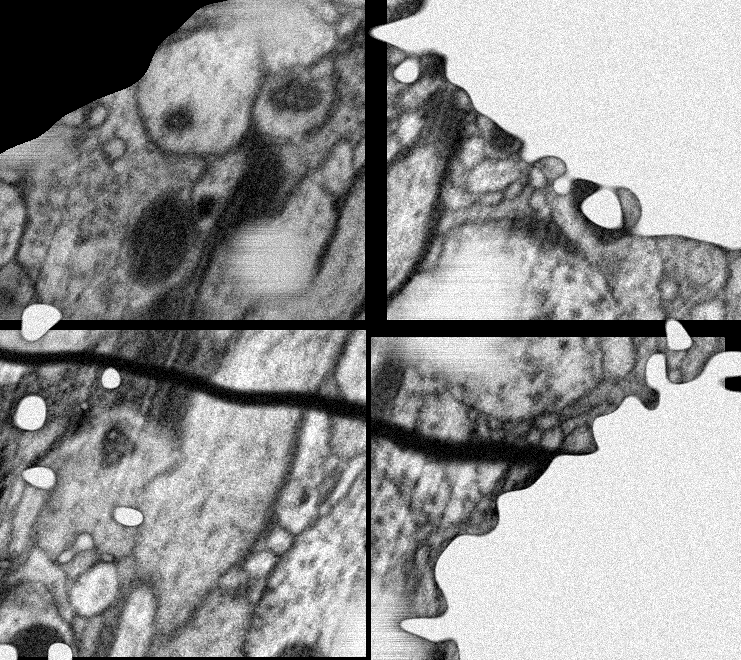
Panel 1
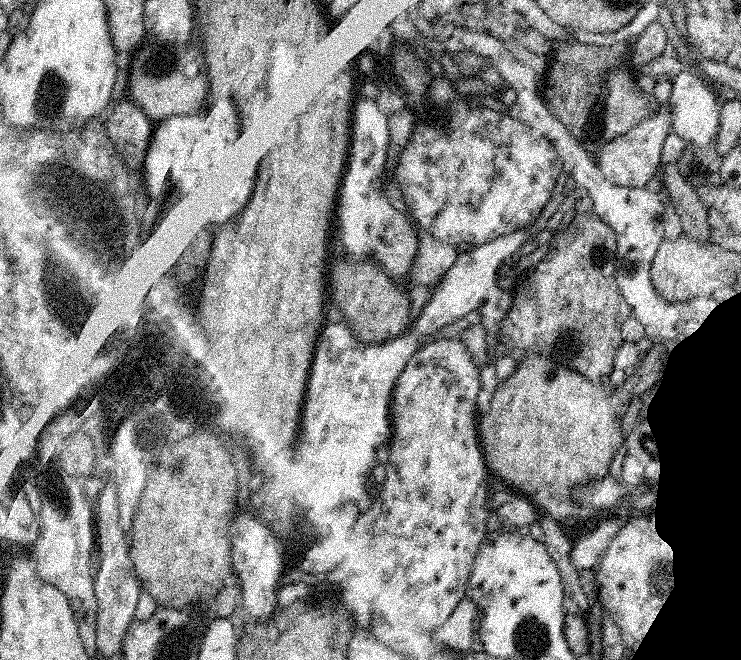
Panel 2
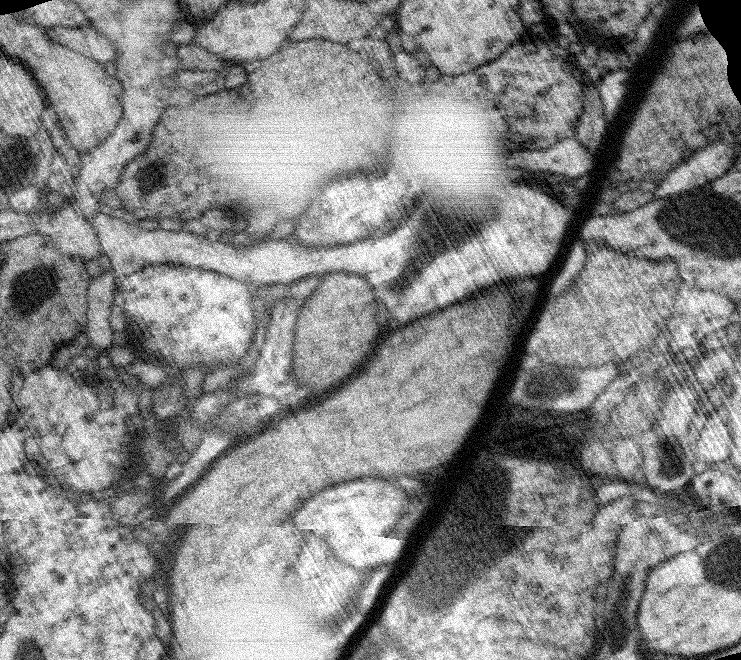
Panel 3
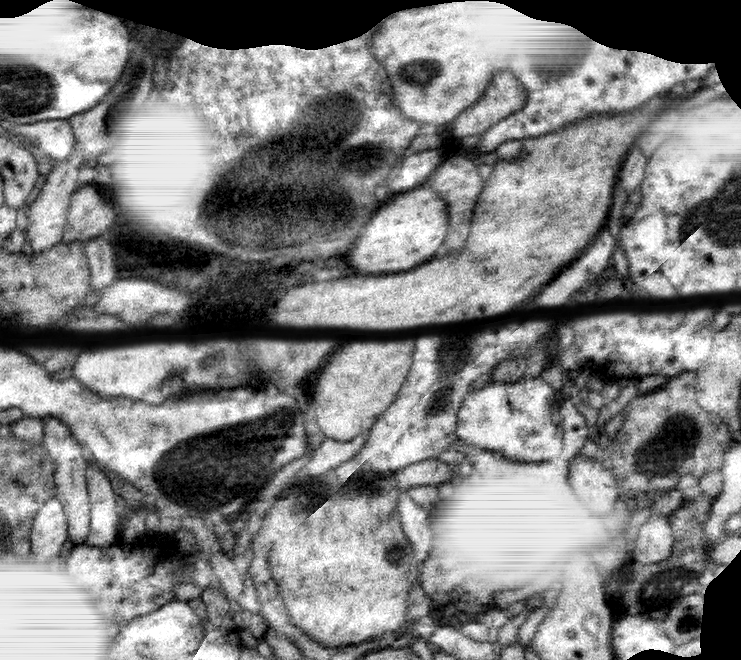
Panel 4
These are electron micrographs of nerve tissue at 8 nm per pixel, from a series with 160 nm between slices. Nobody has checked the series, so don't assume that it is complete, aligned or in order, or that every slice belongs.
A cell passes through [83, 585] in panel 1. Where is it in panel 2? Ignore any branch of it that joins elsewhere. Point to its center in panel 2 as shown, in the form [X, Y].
[220, 645]

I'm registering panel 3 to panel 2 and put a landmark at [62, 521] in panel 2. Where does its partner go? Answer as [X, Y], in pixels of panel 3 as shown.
[697, 396]

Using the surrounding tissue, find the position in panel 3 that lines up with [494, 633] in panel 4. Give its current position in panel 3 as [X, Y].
[157, 94]

